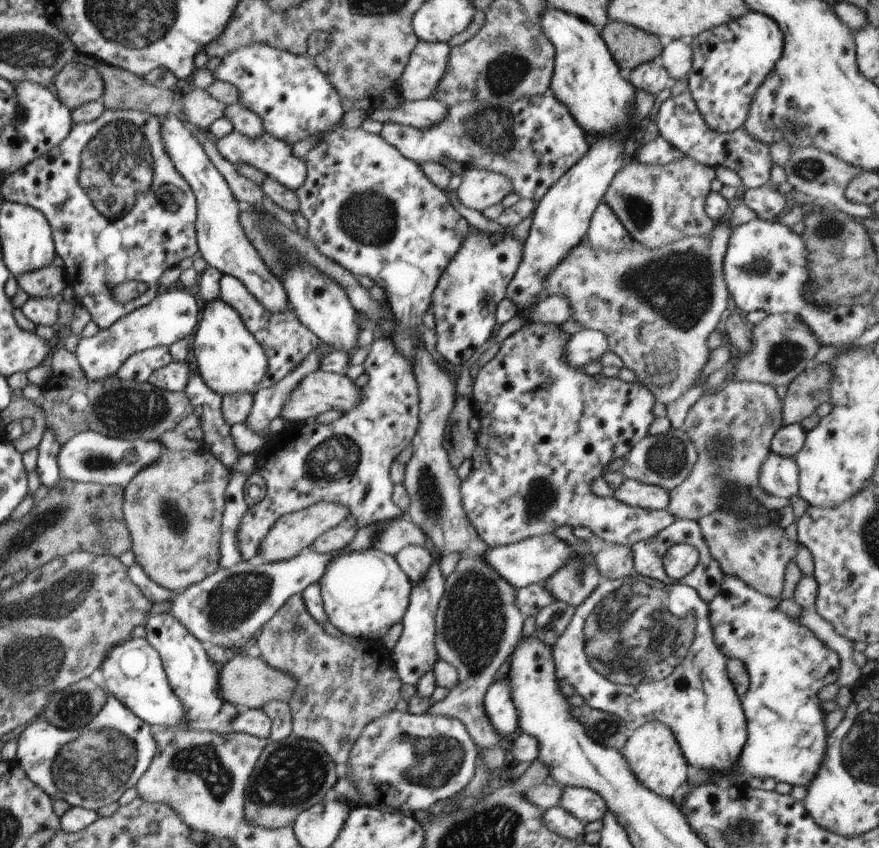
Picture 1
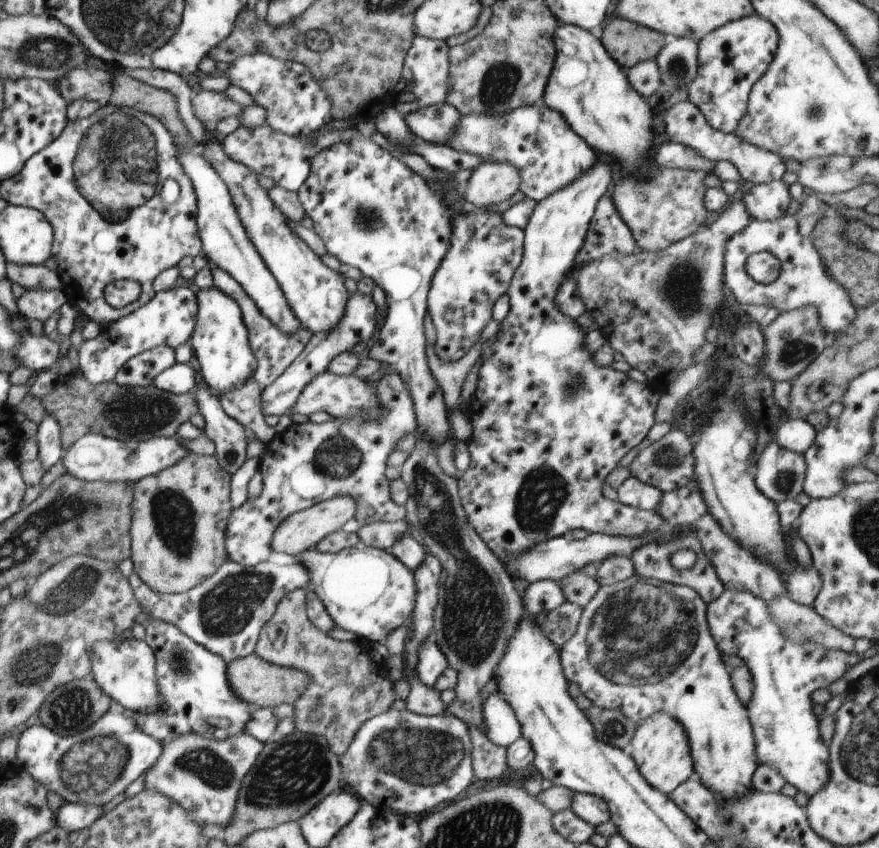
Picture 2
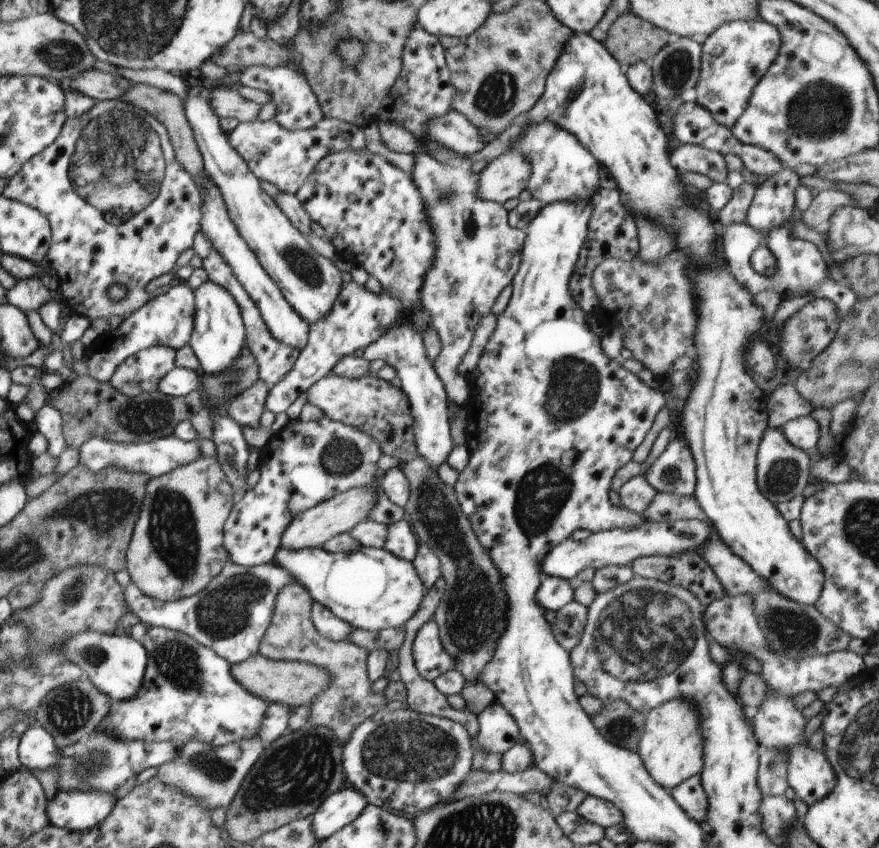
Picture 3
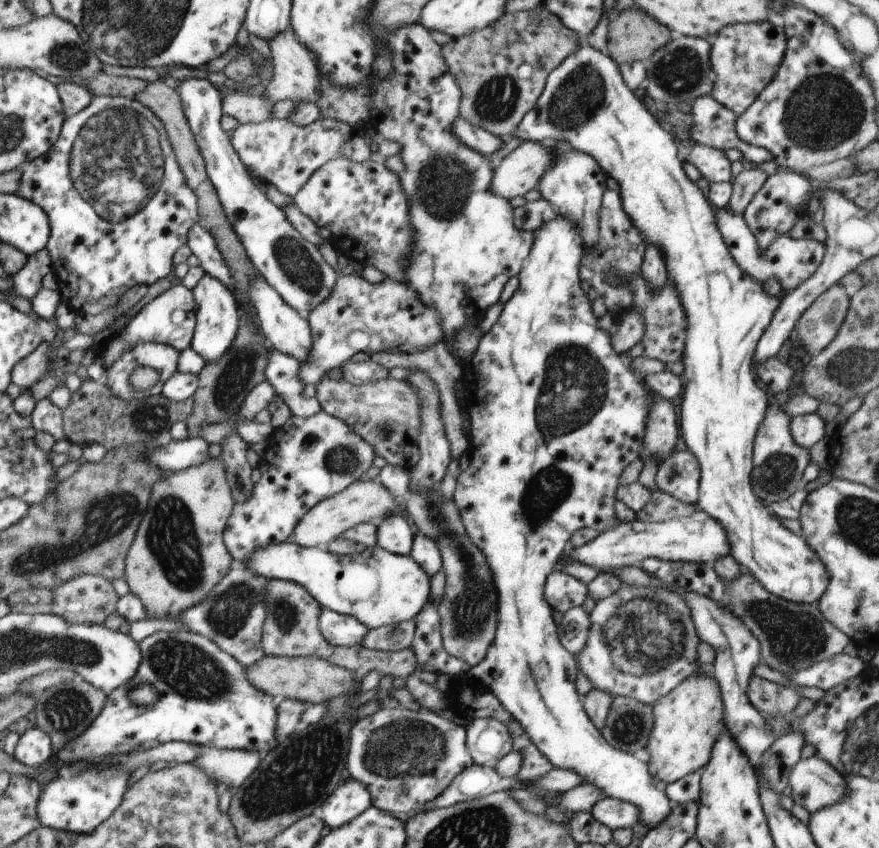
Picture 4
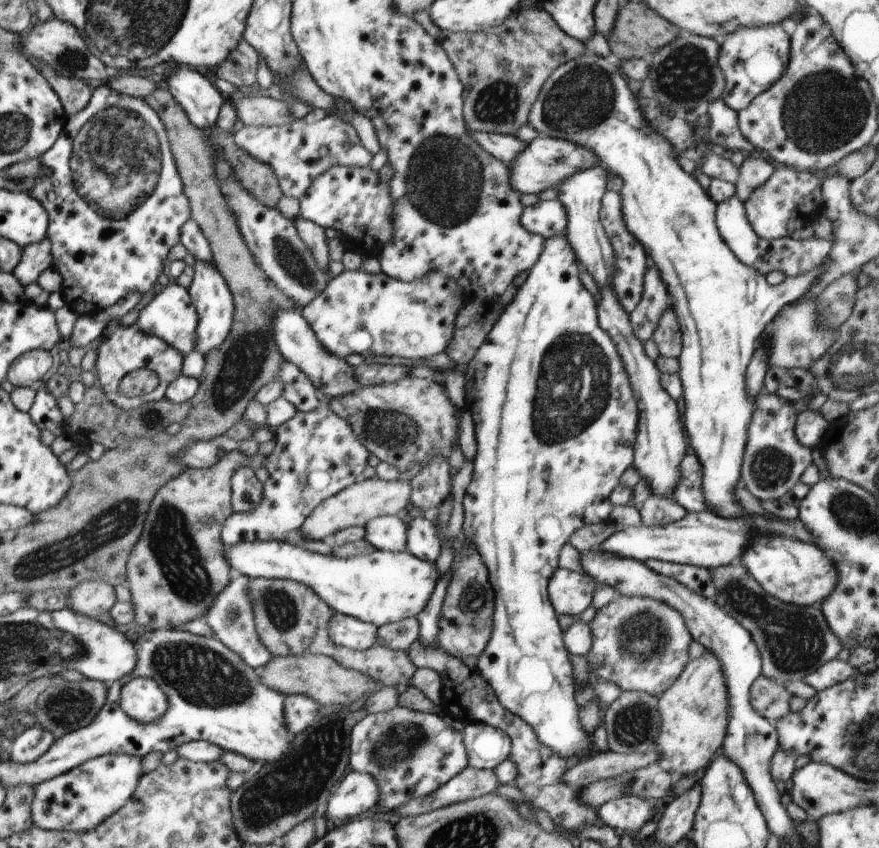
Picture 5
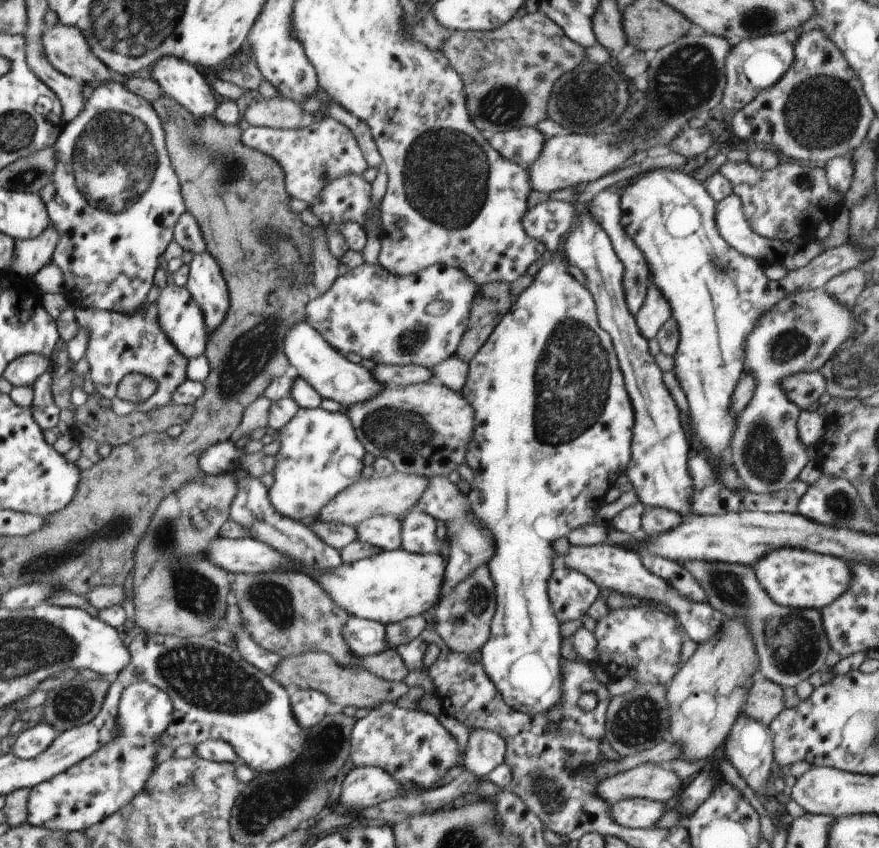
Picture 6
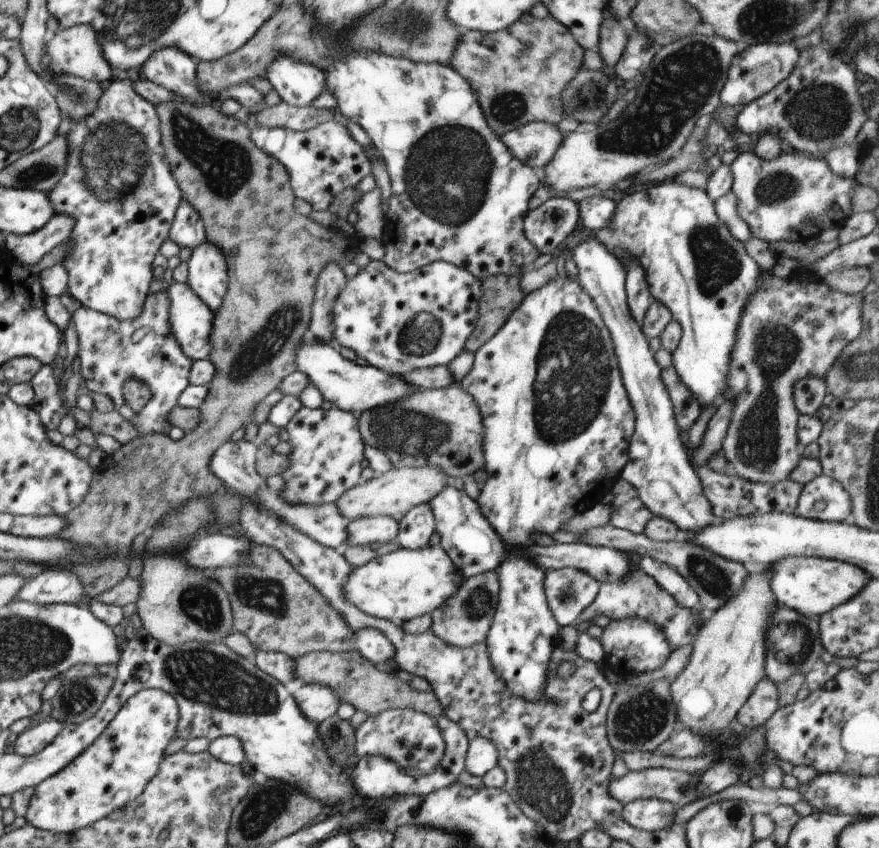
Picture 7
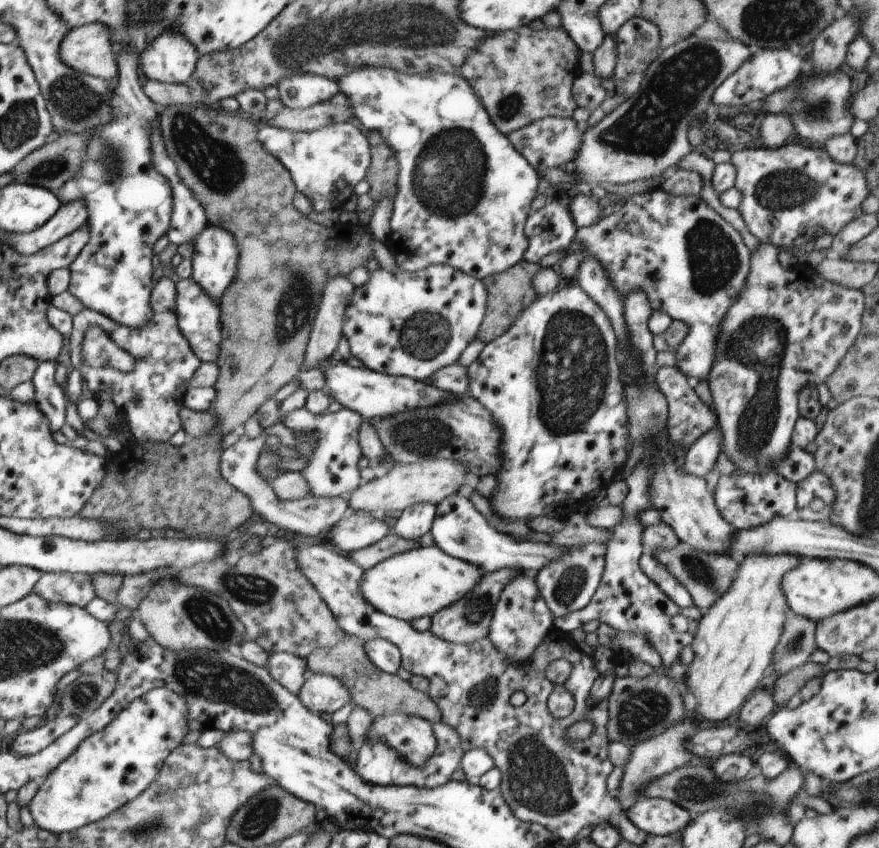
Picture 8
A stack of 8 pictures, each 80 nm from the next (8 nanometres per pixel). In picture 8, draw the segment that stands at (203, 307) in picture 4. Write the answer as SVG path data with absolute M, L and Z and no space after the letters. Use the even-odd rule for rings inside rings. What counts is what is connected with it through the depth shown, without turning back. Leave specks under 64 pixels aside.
M208 223L200 231L200 234L194 240L194 252L192 254L193 273L191 278L203 291L220 302L221 296L233 282L237 275L238 247L233 232L227 231L220 225Z

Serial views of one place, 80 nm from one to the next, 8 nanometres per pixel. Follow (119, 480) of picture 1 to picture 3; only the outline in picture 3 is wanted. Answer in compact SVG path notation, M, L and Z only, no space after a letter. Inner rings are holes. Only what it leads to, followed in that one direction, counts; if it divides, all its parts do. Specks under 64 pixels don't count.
M174 434L169 437L152 439L151 441L120 443L102 437L92 437L79 446L80 462L78 465L88 467L92 473L101 471L110 465L127 471L149 474L151 477L169 473L175 468L186 466L202 456L200 438L183 441Z

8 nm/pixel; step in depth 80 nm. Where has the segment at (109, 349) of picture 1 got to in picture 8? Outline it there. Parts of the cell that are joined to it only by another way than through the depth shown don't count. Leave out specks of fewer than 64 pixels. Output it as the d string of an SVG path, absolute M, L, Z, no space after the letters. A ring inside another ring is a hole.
M192 278L181 279L175 284L177 288L177 325L179 331L189 340L192 350L202 363L216 363L221 353L223 341L223 320L221 303L208 296Z

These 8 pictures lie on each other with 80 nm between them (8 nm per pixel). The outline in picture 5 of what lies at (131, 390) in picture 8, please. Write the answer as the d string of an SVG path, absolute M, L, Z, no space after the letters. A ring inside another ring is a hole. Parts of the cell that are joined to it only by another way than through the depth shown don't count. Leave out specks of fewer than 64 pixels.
M119 319L110 320L101 333L101 340L97 347L96 371L100 388L106 396L122 410L132 410L137 406L149 402L158 402L165 398L166 389L181 375L184 355L173 346L166 344L165 340L156 335L144 332L136 323L130 326L119 325ZM148 368L154 370L159 378L157 388L142 397L124 397L118 393L118 383L128 372Z

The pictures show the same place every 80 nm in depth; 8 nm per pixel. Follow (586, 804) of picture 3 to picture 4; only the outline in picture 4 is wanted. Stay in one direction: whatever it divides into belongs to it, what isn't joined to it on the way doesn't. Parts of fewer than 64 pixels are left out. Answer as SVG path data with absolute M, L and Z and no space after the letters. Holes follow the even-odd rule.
M604 797L593 806L590 814L613 831L637 828L640 811L635 804L627 803L625 800Z

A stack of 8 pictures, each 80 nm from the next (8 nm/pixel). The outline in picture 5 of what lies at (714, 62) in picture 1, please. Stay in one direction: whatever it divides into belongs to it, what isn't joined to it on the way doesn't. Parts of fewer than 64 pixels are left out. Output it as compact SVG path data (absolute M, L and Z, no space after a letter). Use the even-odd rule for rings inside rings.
M768 25L760 28L740 28L721 44L719 65L723 70L725 87L722 100L734 112L746 108L755 96L770 88L782 75L791 57L791 40L784 28Z

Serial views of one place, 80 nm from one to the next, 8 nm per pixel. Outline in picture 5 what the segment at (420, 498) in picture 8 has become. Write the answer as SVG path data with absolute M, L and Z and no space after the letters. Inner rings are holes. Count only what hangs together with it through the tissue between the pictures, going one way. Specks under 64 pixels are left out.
M377 475L367 479L361 478L338 494L321 502L302 523L300 530L305 537L322 541L326 536L345 528L364 527L374 517L400 516L401 513L411 508L412 491L413 488L407 475L389 481L381 479Z

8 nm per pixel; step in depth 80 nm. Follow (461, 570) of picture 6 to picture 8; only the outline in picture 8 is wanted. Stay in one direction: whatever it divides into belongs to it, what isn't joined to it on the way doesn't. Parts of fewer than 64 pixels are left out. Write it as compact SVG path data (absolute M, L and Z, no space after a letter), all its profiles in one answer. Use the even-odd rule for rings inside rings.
M456 493L447 496L442 502L437 504L435 519L431 529L434 544L438 545L450 556L470 561L471 564L482 566L486 572L494 572L504 566L516 566L524 570L536 573L546 563L559 559L562 553L567 553L567 548L552 546L550 544L532 544L532 542L516 542L508 538L506 534L496 532L490 528L490 524L484 520L484 516L476 510L470 499Z

